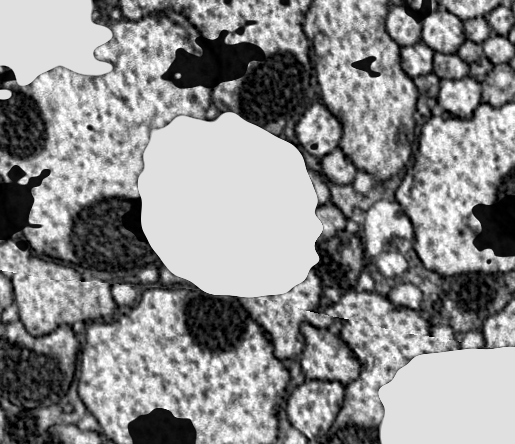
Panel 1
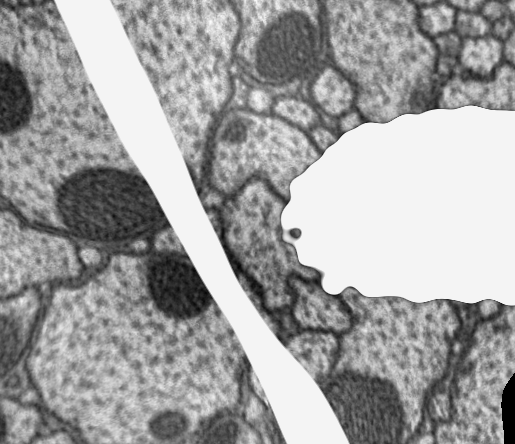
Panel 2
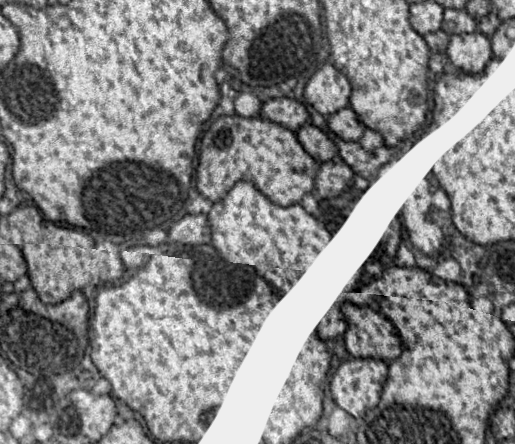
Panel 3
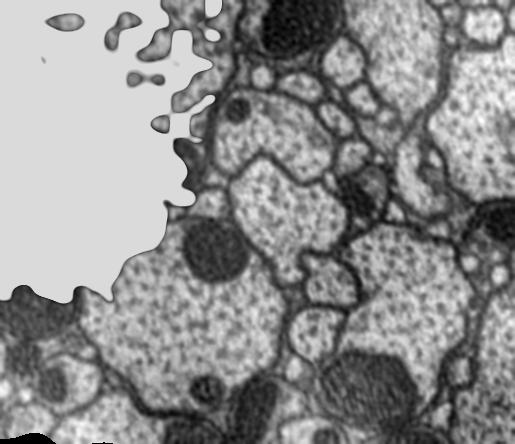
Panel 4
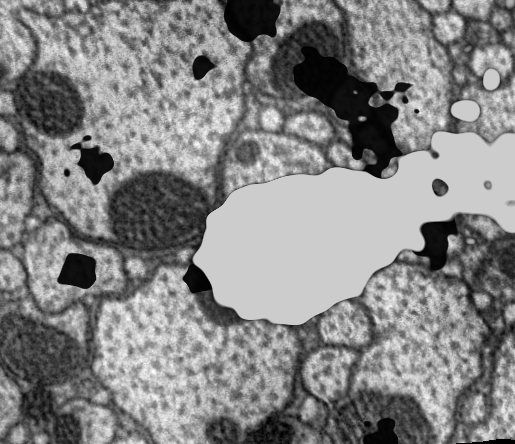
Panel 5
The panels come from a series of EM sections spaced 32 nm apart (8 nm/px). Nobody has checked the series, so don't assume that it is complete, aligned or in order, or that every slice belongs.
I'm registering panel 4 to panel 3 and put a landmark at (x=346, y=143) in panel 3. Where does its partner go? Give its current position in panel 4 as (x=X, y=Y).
(x=365, y=118)

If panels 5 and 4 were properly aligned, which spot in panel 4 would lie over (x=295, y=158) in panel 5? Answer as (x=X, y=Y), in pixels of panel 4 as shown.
(x=285, y=117)

